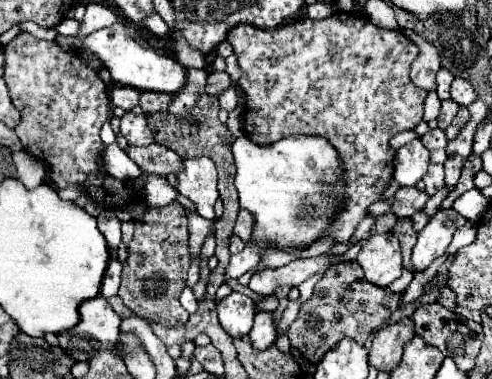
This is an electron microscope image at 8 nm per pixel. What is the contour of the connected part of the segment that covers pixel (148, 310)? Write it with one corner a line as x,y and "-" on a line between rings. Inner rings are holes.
178,201
162,209
148,209
144,217
136,221
118,295
138,317
162,323
164,327
178,327
188,321
190,315
178,301
182,289
186,287
186,273
190,267
188,241
188,215

